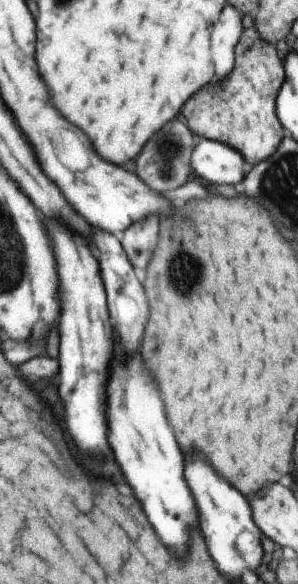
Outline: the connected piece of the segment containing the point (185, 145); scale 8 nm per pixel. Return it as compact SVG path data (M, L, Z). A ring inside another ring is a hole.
M178 118L170 120L158 134L154 134L146 146L142 148L137 164L137 176L142 179L152 190L156 192L166 192L174 190L187 182L187 178L192 174L191 156L193 148L197 145L192 139L194 132Z

